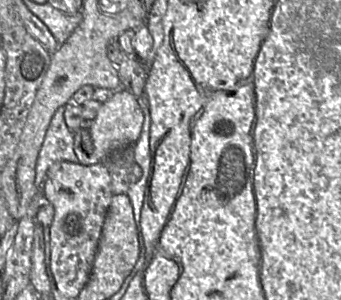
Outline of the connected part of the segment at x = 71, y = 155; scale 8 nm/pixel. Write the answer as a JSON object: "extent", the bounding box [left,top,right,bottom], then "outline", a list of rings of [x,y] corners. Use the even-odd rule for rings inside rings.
{"extent":[35,107,79,189],"outline":[[[60,107],[52,117],[38,154],[35,168],[35,183],[38,189],[54,163],[79,163],[74,151],[74,133],[66,125],[64,108]]]}

